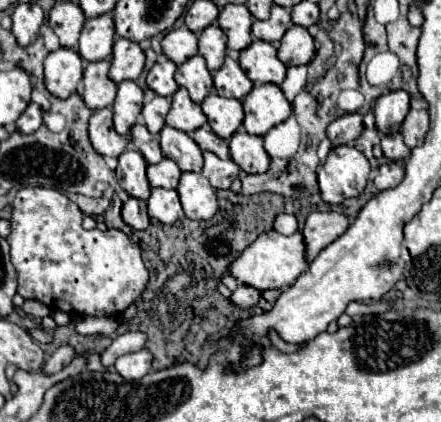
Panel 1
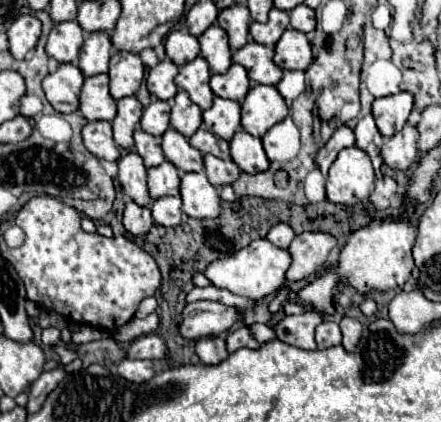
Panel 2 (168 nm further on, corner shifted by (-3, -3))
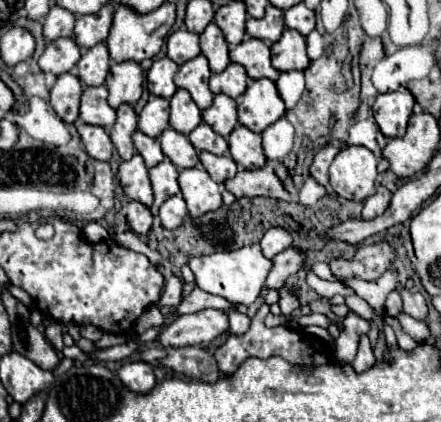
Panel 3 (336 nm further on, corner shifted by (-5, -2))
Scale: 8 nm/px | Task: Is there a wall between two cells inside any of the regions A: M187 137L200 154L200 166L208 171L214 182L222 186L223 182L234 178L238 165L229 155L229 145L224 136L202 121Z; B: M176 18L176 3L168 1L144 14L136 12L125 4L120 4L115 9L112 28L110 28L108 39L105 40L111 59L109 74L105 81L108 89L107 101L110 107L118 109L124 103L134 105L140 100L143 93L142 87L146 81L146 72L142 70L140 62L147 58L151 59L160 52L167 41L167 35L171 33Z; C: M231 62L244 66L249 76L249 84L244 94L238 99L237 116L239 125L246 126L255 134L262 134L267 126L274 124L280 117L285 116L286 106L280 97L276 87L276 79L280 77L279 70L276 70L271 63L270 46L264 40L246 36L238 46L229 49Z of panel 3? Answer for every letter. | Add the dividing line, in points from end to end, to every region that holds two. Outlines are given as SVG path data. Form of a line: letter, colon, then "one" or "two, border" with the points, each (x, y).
A: two, border (199, 153), (203, 150), (217, 155), (228, 153)
B: two, border (111, 61), (134, 60), (139, 63)
C: two, border (249, 79), (266, 77), (275, 83)

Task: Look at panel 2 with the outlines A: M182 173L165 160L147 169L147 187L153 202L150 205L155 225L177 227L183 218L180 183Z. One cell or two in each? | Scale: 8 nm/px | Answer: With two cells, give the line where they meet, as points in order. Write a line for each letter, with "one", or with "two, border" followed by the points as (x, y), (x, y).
A: two, border (180, 196), (167, 195), (153, 200)

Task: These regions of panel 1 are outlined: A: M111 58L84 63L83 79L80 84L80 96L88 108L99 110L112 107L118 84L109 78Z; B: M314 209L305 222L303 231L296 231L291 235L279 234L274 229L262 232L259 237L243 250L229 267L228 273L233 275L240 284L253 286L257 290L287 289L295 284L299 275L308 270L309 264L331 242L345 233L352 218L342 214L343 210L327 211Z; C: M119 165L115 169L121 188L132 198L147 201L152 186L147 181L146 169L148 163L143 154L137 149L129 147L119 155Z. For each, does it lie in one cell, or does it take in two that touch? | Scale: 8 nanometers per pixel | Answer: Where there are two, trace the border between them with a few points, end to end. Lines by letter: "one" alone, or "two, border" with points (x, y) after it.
A: one
B: two, border (302, 232), (306, 259), (309, 263)
C: one

